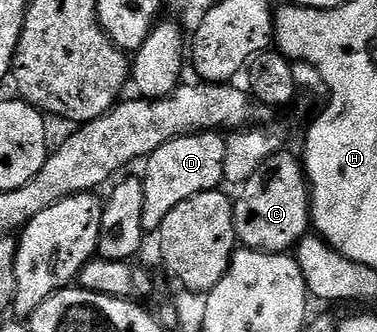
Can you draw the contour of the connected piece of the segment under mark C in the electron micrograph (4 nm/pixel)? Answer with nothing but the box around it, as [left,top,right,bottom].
[233,153,311,255]

